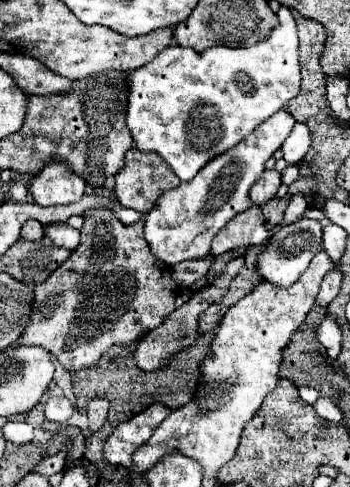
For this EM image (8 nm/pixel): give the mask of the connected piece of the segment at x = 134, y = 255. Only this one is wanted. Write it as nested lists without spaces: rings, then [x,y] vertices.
[[[97,207],[95,211],[87,211],[81,227],[81,243],[73,255],[57,267],[47,281],[35,285],[31,319],[27,331],[19,337],[19,345],[39,345],[53,353],[65,371],[79,373],[95,367],[103,351],[111,345],[129,345],[161,325],[163,319],[175,311],[177,295],[179,285],[171,277],[169,269],[151,255],[147,241],[143,239],[143,223],[123,225],[115,219],[113,211],[107,211],[107,207]]]

